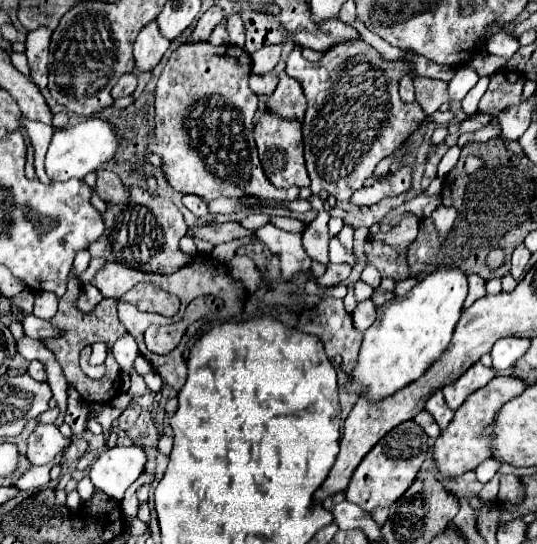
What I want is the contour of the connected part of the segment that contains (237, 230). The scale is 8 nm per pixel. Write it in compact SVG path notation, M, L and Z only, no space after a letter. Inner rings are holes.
M233 221L217 225L203 225L203 227L189 227L189 231L187 231L187 237L205 239L213 245L227 243L252 234L254 234L254 231L250 231Z

